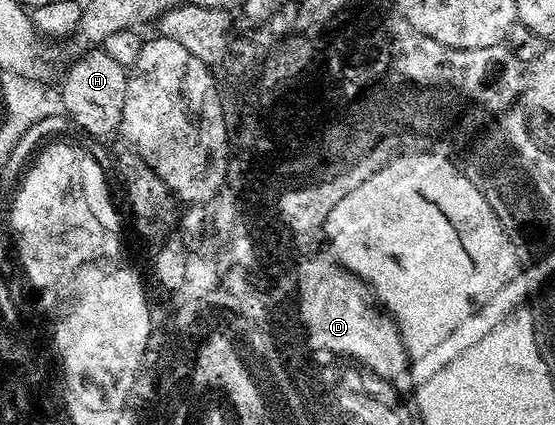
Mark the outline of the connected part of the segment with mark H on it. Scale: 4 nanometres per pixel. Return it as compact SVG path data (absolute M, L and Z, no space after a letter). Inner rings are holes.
M92 48L81 54L84 55L65 72L64 83L58 86L62 101L66 104L66 115L96 138L112 133L115 135L120 129L122 108L126 104L129 71L111 56L106 56L102 48Z

